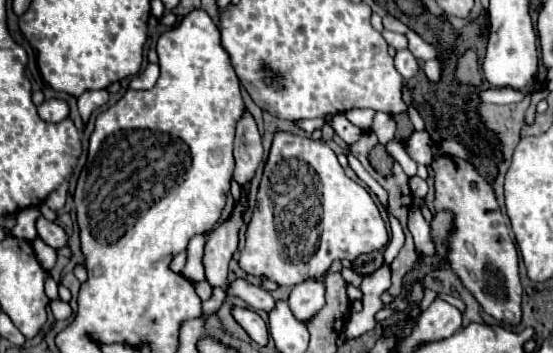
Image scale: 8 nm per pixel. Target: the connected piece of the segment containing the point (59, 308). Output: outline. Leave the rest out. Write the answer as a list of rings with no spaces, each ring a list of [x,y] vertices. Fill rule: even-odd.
[[[53,301],[51,303],[51,311],[53,311],[53,315],[55,315],[57,321],[63,321],[63,319],[71,319],[73,317],[73,309],[65,301]]]

